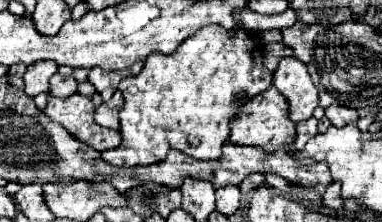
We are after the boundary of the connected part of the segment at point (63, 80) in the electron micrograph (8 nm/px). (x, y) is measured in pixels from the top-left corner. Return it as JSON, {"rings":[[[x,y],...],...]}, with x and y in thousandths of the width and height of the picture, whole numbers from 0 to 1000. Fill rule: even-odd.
{"rings":[[[136,338],[131,347],[131,428],[147,437],[178,437],[188,419],[199,419],[199,356],[194,347],[162,347],[162,338]]]}

